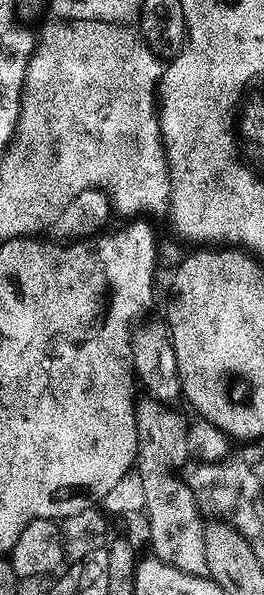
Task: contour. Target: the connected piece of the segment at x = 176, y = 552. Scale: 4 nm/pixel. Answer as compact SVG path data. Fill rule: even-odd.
M151 395L145 398L145 401L143 398L136 402L138 451L134 472L142 479L142 491L146 491L144 508L148 517L148 533L152 536L151 556L160 558L170 567L178 567L178 571L207 577L206 525L183 475L190 461L186 447L189 418L172 409L176 407L171 404L158 401Z

